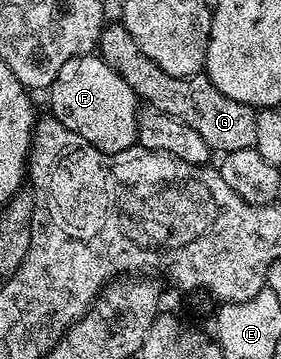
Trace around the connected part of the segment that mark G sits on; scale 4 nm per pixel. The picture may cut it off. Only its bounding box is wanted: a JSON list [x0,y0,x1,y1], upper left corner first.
[96,24,256,154]

